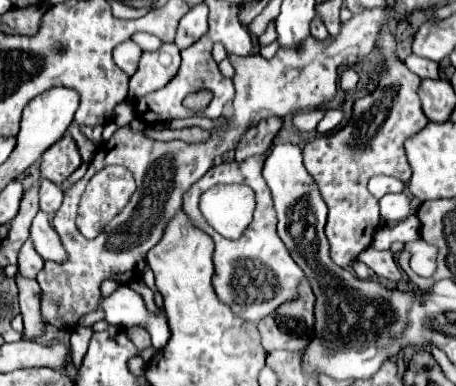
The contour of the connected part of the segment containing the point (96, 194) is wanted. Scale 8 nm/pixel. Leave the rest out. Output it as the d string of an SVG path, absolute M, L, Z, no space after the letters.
M106 166L100 172L96 172L90 178L90 182L80 198L80 206L78 206L76 226L82 232L82 236L98 236L106 228L108 220L112 220L116 214L120 214L120 210L128 204L134 190L136 190L134 176L124 166Z

